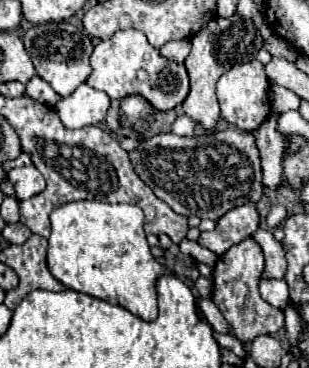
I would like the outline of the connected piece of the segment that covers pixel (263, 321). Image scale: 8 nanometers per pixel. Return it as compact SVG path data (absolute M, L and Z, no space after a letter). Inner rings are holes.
M253 237L233 245L219 257L213 269L213 303L233 327L233 337L251 343L257 335L273 335L283 327L283 311L271 307L259 295L259 277L263 271L263 251Z

